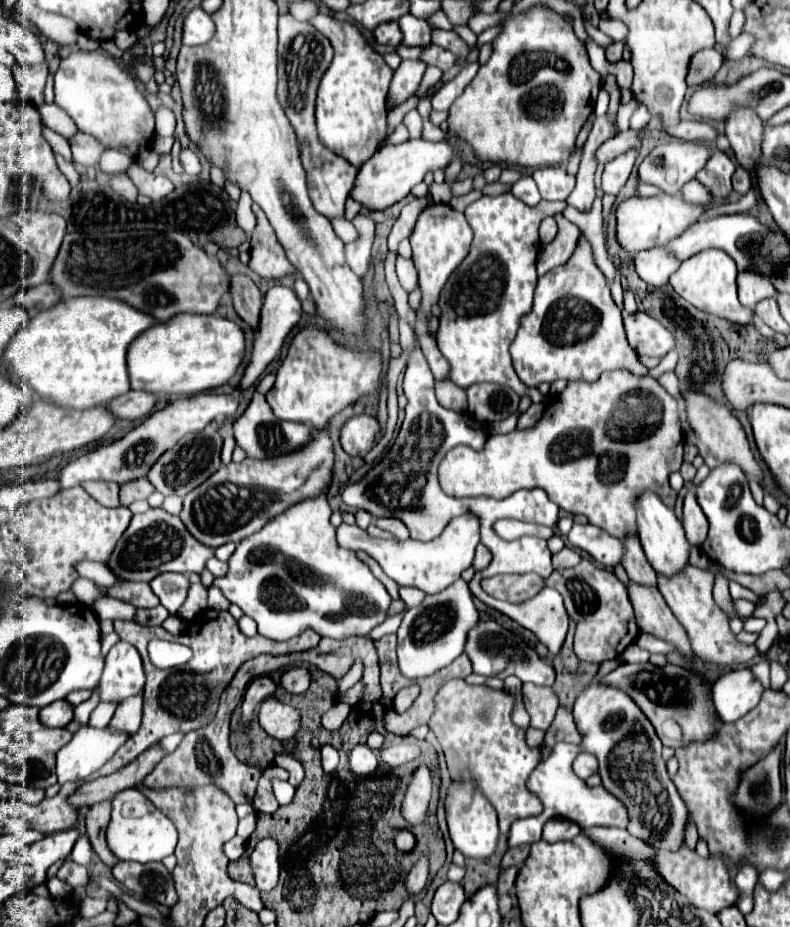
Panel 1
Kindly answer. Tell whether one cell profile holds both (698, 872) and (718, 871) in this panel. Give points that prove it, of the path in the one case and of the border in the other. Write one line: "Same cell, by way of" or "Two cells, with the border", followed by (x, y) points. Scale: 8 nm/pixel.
Same cell, by way of (719, 864)

